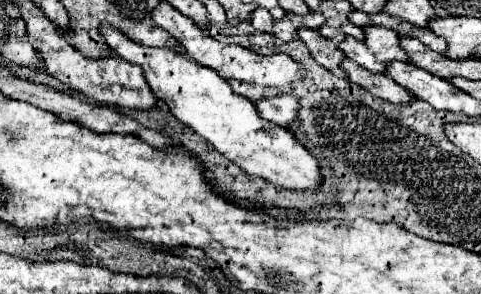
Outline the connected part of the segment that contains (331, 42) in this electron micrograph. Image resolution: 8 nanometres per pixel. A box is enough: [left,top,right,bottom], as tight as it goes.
[299,27,345,69]

